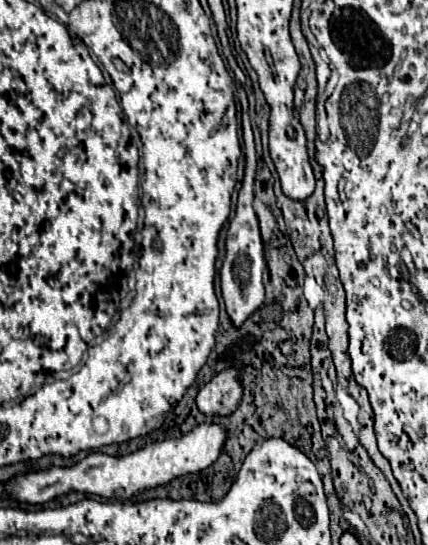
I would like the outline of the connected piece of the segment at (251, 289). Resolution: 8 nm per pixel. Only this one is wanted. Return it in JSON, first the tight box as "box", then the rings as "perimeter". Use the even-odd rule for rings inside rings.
{"box":[219,87,267,325],"perimeter":[[[241,87],[237,89],[237,98],[242,107],[241,128],[245,156],[244,178],[239,189],[239,197],[237,197],[235,217],[231,219],[229,229],[227,229],[227,239],[225,239],[227,255],[225,255],[225,261],[223,261],[223,267],[221,267],[219,275],[221,275],[221,295],[223,295],[223,301],[225,301],[225,309],[229,313],[229,317],[233,319],[233,323],[241,325],[265,299],[263,271],[267,269],[267,263],[265,263],[265,251],[263,251],[263,241],[261,241],[261,233],[259,233],[257,215],[255,209],[253,209],[253,186],[258,158],[249,116],[249,102],[245,90]]]}

